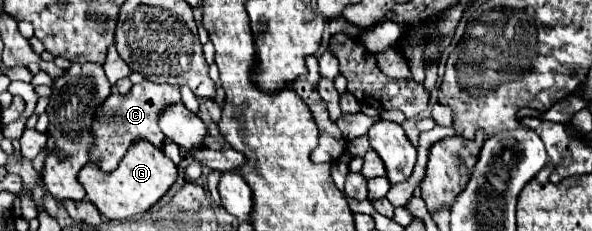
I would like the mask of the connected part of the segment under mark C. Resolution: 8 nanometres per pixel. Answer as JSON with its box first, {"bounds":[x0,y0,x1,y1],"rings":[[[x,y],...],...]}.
{"bounds":[90,81,180,171],"rings":[[[142,81],[142,83],[136,83],[126,95],[112,93],[102,103],[102,107],[98,107],[96,117],[94,117],[92,133],[94,133],[94,139],[96,139],[96,147],[92,149],[90,161],[98,163],[104,171],[112,171],[112,169],[118,167],[120,159],[124,157],[126,149],[130,147],[130,143],[134,139],[148,139],[156,147],[162,147],[164,135],[158,127],[158,115],[166,105],[180,101],[180,88],[168,85],[168,83],[158,85],[158,83],[152,83],[151,81]]]}

